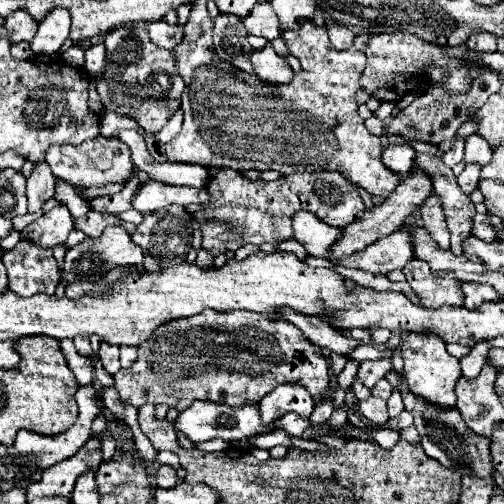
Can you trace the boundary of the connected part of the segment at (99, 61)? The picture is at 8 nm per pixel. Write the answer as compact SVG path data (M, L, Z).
M104 44L90 46L86 50L86 66L84 66L84 70L88 74L102 74L104 68L106 68L106 48L104 48Z

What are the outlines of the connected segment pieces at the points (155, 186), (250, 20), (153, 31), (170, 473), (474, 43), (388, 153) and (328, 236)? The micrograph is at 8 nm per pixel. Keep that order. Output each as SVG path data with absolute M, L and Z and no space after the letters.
M148 180L138 186L132 198L132 208L138 210L140 214L154 214L170 204L188 206L188 204L206 204L206 202L208 202L206 188L194 190L186 186L170 186L156 180Z
M268 2L254 6L252 14L242 18L242 24L244 24L246 32L254 34L254 36L262 36L262 38L268 38L268 40L274 40L274 38L280 36L278 18L274 16L274 10L270 8Z
M156 20L156 22L148 22L146 30L150 34L150 40L160 46L160 48L168 48L172 50L174 44L178 44L182 40L182 28L178 26L170 26L164 20Z
M160 466L156 472L156 486L158 488L174 488L178 484L176 470L172 466Z
M478 32L466 40L466 46L476 52L496 52L496 36L490 32Z
M390 144L382 152L382 162L396 174L408 174L412 168L414 150L408 144Z
M308 212L294 214L292 228L294 228L294 240L304 244L304 248L310 256L322 256L322 258L344 236L342 228L334 228Z

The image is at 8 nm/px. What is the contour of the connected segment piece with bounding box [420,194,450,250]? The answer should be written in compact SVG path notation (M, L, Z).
M428 196L426 202L420 206L422 212L422 220L424 220L424 228L426 232L434 238L434 242L442 248L448 250L450 248L450 232L446 226L446 218L442 212L442 204L438 200L438 196Z

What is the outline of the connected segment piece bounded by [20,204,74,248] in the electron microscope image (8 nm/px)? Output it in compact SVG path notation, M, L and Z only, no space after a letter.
M58 204L46 216L40 216L26 230L22 230L20 236L26 240L30 238L30 240L38 242L40 246L54 248L56 244L64 244L64 240L72 228L74 228L74 218L72 218L68 206Z

